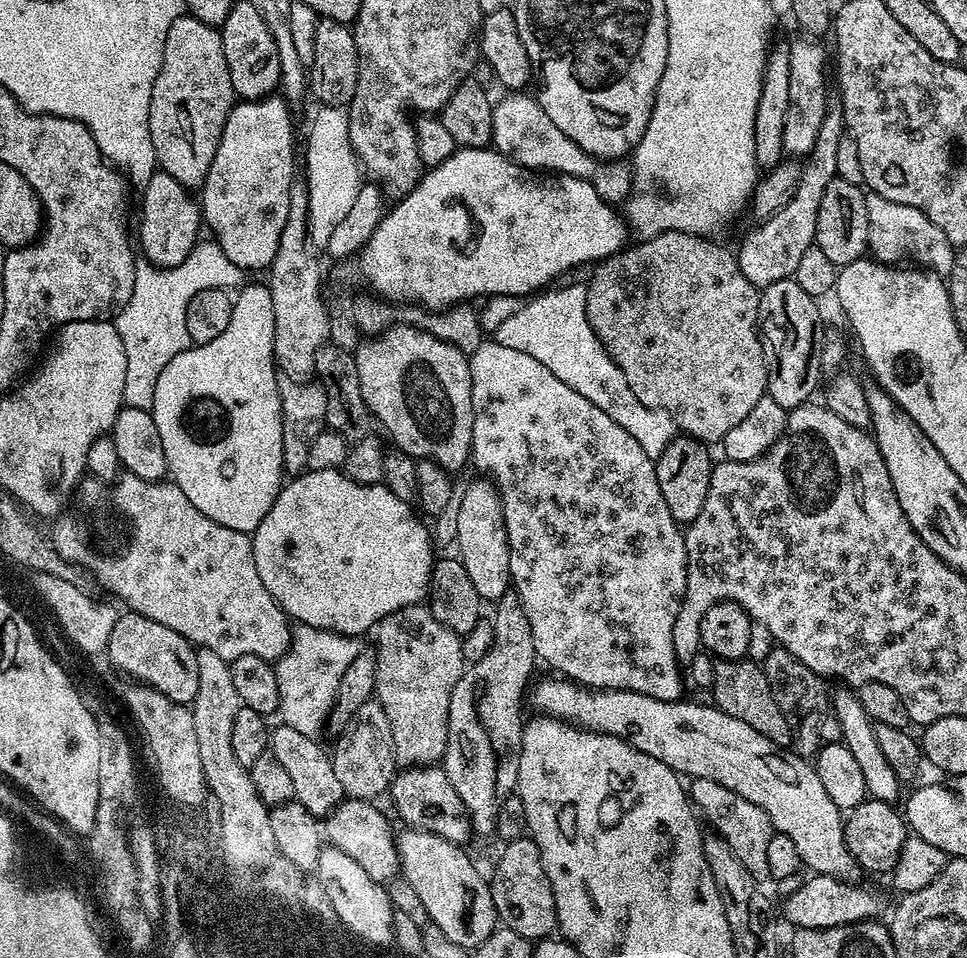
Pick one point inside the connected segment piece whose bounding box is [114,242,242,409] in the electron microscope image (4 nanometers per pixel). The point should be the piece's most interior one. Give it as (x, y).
(152, 326)

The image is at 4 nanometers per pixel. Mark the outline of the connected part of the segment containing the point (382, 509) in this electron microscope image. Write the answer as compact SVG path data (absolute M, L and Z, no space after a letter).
M334 468L330 470L305 470L293 475L281 487L274 506L270 506L266 518L262 518L256 531L251 533L254 566L258 566L258 574L262 577L262 586L266 586L266 590L270 590L274 602L278 602L280 609L296 624L314 626L327 632L339 632L342 636L357 638L363 637L363 632L371 633L382 618L386 618L390 613L396 612L400 608L421 603L428 591L434 563L434 555L432 556L434 540L429 529L428 532L424 529L423 522L419 520L421 517L417 515L414 508L414 513L412 513L411 507L413 508L413 505L409 501L398 498L389 488L385 488L383 483L359 484L349 476L345 476L343 471Z

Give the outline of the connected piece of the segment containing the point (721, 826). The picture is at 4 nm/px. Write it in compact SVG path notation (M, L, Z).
M693 779L690 784L690 799L698 809L699 815L716 827L713 828L715 835L723 838L726 846L730 846L738 862L742 862L742 866L746 866L752 876L767 877L770 870L768 847L770 838L774 835L768 815L758 806L754 806L754 802L746 802L742 794L734 794L734 790L726 790L726 786L709 780Z

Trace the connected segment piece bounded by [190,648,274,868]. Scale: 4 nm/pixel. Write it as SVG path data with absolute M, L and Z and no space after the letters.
M208 648L196 653L198 662L198 694L191 702L194 734L198 734L198 758L202 758L204 782L211 799L216 799L220 811L220 853L222 860L232 860L236 868L265 866L264 860L272 856L274 830L270 830L269 805L258 798L254 790L252 773L234 754L232 731L234 714L242 707L234 682L230 678L229 661L223 660Z

